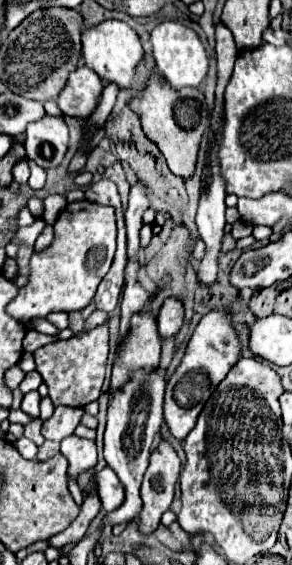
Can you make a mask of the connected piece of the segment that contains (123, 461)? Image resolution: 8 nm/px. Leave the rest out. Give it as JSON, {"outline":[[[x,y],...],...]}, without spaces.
{"outline":[[[156,371],[146,375],[146,373],[136,373],[130,379],[130,385],[126,389],[122,387],[120,391],[112,393],[110,407],[108,407],[108,423],[104,431],[104,459],[106,463],[114,469],[118,475],[120,483],[124,485],[124,503],[106,513],[102,519],[102,527],[106,525],[116,525],[116,523],[128,523],[136,519],[142,511],[142,499],[140,499],[140,483],[142,475],[148,467],[148,457],[150,457],[150,447],[154,441],[154,435],[158,433],[162,425],[162,403],[164,403],[164,377],[160,377]]]}

